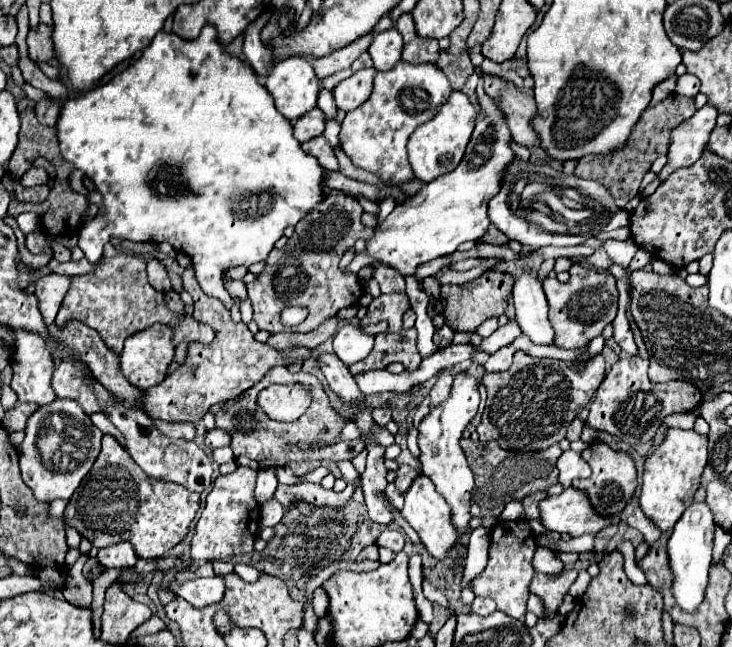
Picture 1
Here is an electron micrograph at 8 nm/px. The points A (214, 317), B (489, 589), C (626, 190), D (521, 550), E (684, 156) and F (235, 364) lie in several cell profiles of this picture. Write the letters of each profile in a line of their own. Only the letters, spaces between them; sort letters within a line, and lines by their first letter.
A F
B D
C
E

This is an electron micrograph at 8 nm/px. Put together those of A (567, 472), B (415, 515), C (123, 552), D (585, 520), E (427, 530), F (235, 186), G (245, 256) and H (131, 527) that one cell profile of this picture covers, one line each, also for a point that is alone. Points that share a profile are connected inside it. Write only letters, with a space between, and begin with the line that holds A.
A
B E
C
D
F G
H

